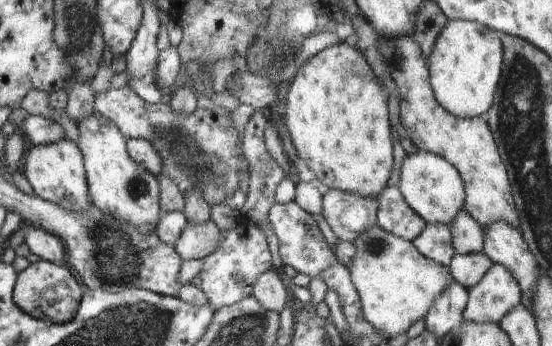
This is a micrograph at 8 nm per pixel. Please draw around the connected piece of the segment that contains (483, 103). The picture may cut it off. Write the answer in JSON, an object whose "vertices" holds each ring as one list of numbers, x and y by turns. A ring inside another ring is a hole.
{"vertices":[[447,20,429,55,427,65,435,99,449,113,461,119,471,119,477,116,484,117,489,111,497,97,502,73,501,35,502,33,476,21]]}

